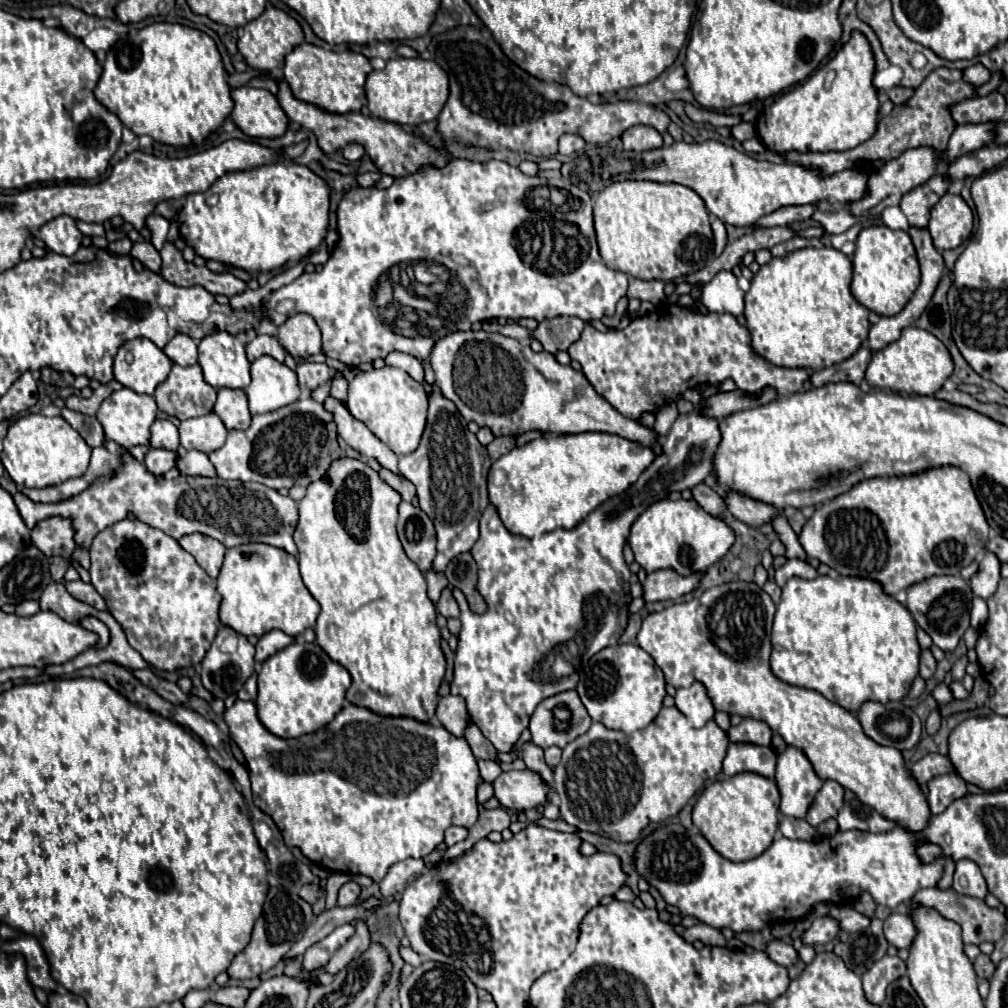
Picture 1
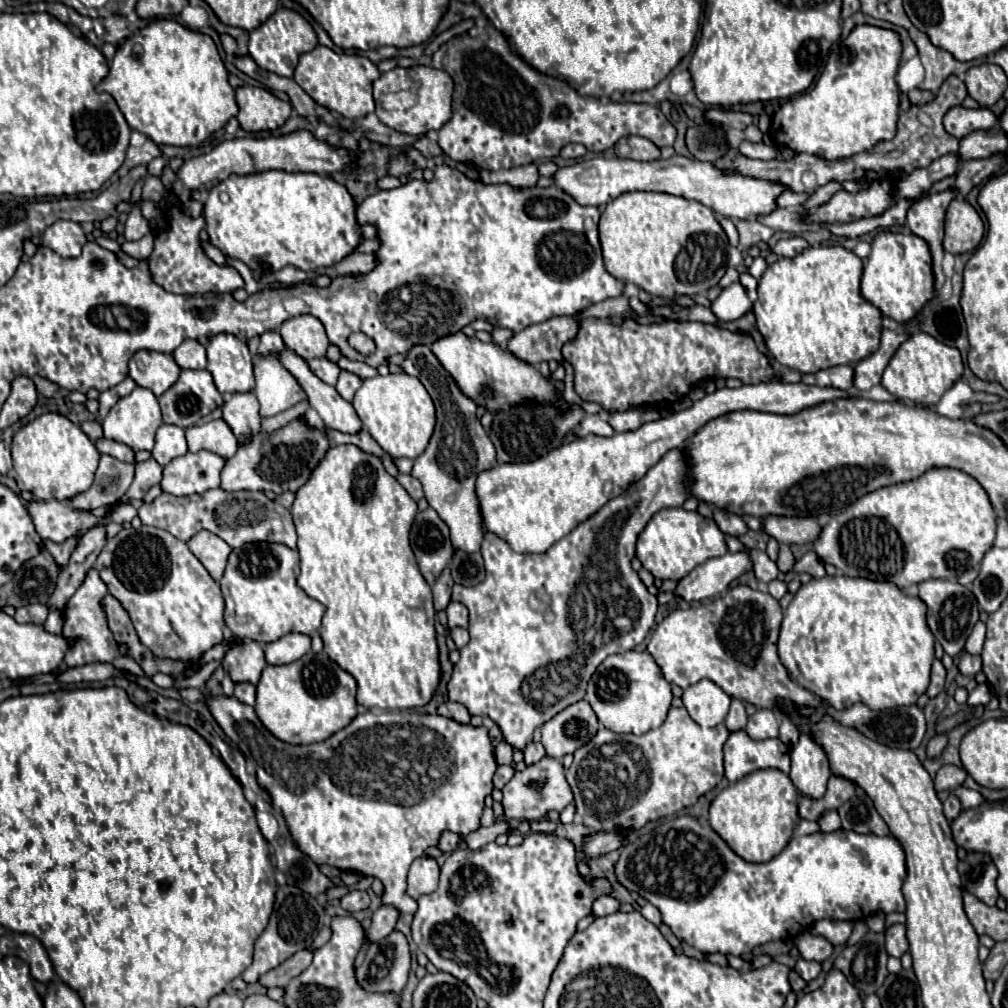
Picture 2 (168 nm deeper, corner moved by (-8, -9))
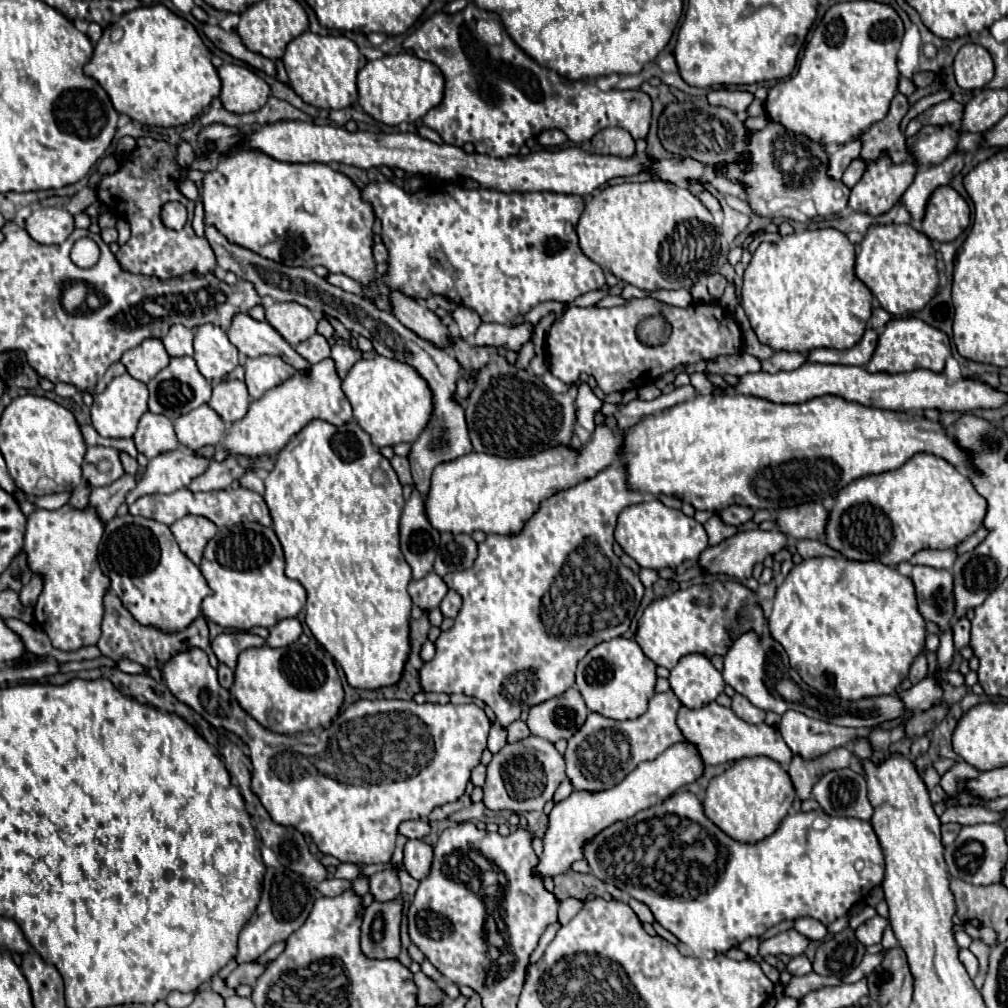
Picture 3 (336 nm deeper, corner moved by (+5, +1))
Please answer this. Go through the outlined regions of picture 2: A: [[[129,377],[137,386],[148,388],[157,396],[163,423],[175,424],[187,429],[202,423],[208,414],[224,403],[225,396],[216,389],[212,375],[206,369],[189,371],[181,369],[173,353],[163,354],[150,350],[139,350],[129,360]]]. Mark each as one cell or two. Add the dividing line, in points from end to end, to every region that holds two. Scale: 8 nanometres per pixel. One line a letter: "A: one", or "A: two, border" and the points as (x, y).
A: two, border (181, 369), (175, 382), (157, 397)

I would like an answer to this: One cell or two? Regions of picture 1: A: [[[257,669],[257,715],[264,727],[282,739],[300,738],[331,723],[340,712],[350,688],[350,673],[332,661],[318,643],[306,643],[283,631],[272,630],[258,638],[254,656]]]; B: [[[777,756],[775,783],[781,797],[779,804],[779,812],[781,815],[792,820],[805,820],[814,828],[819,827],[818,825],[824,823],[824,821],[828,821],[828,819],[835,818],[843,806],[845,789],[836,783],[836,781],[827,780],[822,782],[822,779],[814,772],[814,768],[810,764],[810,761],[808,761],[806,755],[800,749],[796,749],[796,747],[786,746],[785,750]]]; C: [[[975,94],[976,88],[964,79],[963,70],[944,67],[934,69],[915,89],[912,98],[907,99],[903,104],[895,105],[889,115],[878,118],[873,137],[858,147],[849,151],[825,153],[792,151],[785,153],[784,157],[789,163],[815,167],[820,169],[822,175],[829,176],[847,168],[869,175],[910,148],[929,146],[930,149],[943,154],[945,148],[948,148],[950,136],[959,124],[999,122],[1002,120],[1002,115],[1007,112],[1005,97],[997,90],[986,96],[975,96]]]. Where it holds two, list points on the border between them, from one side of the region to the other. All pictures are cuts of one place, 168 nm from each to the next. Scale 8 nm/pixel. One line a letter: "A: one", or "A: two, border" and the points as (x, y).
A: two, border (295, 640), (268, 656), (258, 665)
B: two, border (823, 782), (808, 806), (804, 816), (805, 819)
C: two, border (974, 96), (958, 102), (951, 109), (951, 117), (958, 124)

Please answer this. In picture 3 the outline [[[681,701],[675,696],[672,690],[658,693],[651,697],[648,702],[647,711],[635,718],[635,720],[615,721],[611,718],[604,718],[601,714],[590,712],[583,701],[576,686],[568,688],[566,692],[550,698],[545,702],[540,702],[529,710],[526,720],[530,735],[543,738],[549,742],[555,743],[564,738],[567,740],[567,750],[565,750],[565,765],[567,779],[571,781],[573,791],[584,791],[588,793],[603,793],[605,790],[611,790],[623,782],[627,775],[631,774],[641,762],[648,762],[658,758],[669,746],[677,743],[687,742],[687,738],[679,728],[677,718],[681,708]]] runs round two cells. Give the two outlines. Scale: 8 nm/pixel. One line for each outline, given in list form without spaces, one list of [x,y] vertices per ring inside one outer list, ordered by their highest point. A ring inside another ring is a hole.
[[[576,686],[528,710],[526,723],[530,735],[552,743],[562,738],[569,740],[590,713]]]
[[[672,690],[651,697],[647,711],[635,720],[615,721],[590,712],[586,722],[567,740],[565,765],[573,791],[603,793],[623,782],[641,762],[658,758],[669,746],[687,742],[677,718],[681,701]]]

